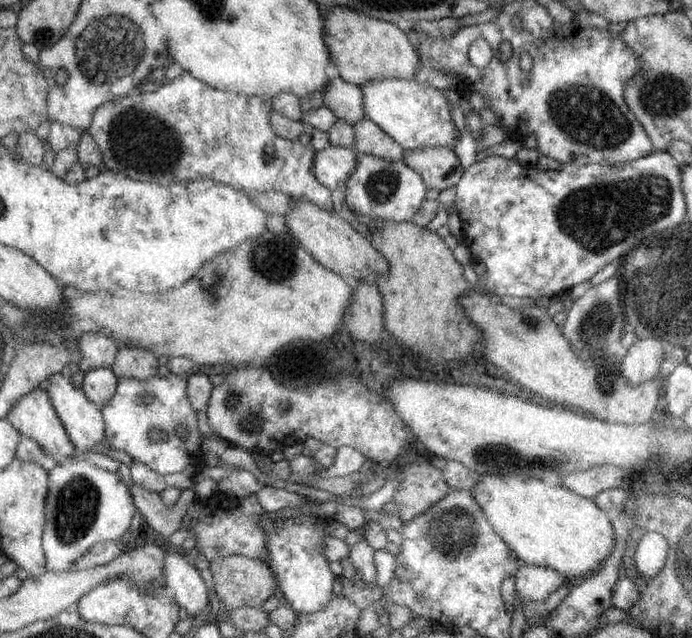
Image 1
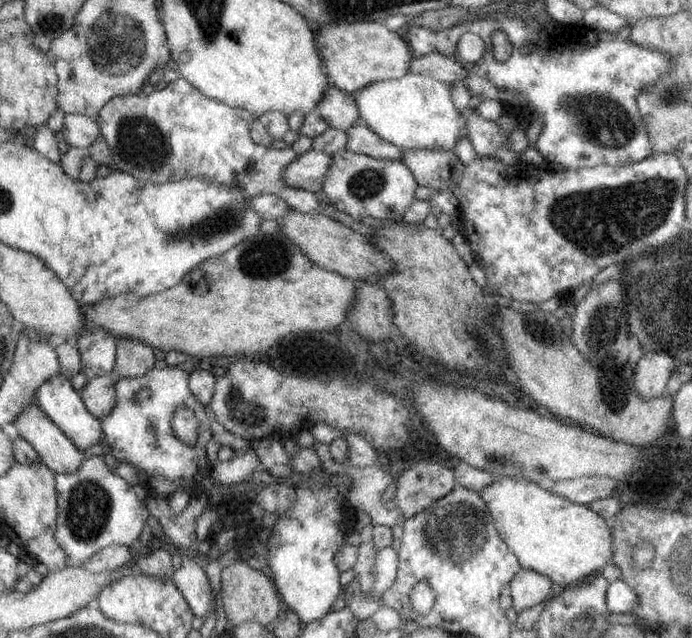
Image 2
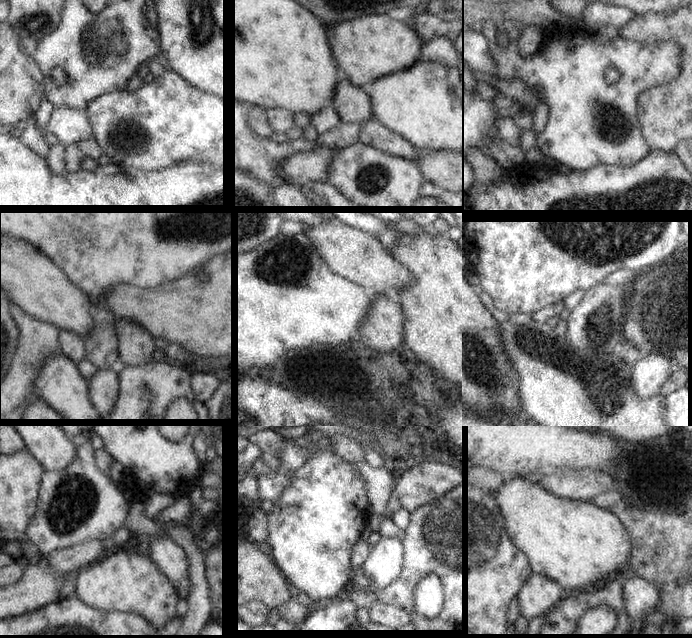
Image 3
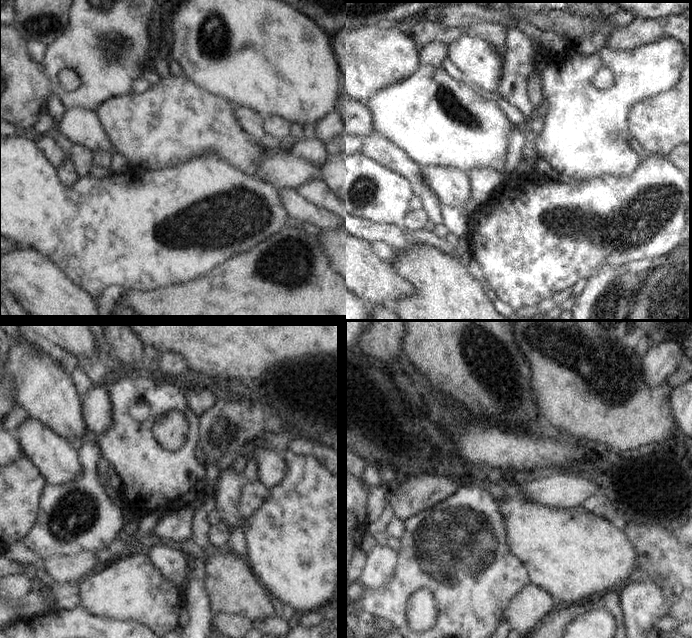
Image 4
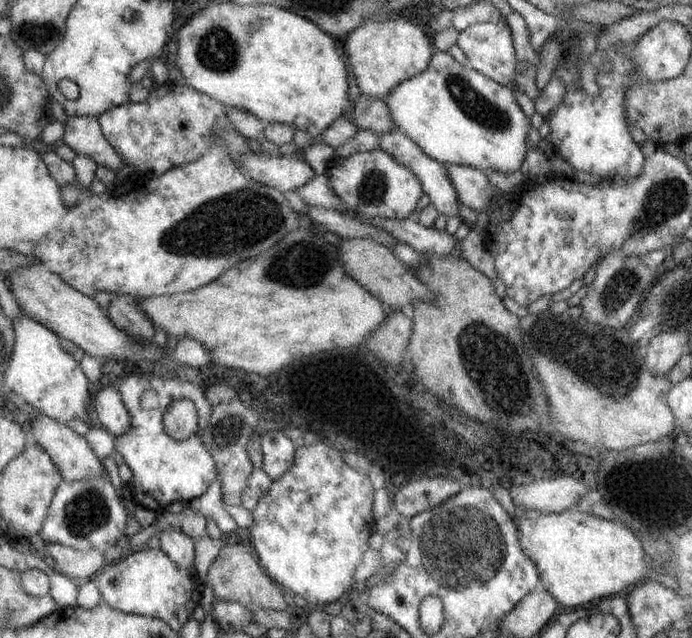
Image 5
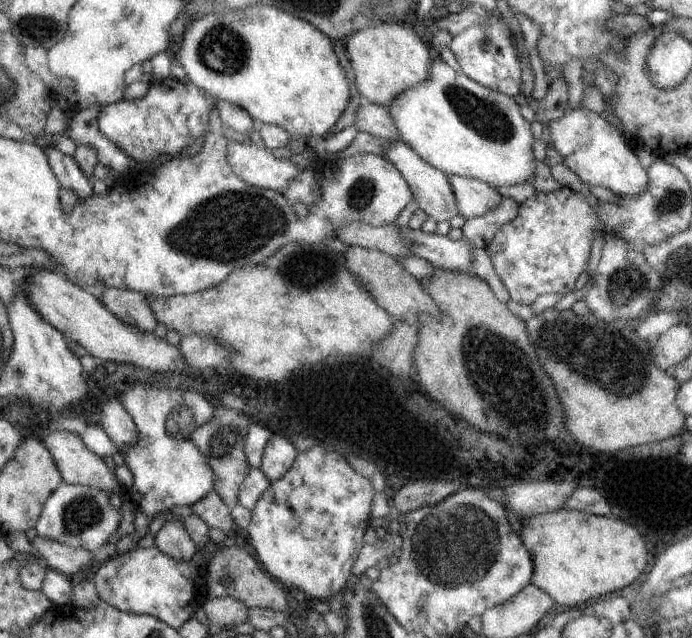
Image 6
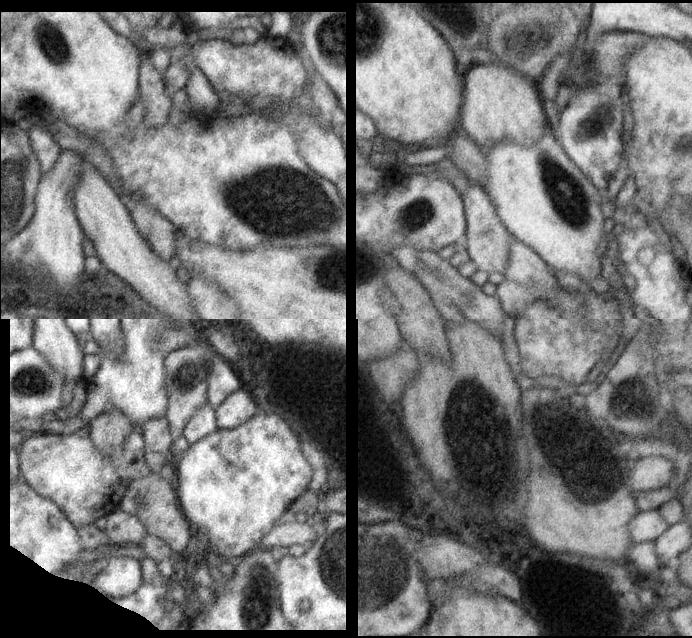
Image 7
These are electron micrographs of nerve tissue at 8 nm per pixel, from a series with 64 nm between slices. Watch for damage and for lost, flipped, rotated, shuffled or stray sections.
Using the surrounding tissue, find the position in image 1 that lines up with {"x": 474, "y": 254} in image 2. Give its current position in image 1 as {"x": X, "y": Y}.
{"x": 475, "y": 257}

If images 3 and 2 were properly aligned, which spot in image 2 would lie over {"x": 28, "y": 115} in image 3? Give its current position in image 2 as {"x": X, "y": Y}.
{"x": 44, "y": 120}

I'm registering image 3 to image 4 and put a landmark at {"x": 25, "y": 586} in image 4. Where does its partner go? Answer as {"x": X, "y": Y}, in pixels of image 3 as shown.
{"x": 26, "y": 575}

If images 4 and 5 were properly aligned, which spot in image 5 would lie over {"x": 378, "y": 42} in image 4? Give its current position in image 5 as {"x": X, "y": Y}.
{"x": 387, "y": 36}

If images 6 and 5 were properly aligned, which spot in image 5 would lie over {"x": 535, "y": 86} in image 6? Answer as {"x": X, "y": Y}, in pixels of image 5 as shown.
{"x": 537, "y": 77}

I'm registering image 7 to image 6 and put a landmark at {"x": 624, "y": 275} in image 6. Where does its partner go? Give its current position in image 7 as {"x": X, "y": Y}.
{"x": 629, "y": 389}

